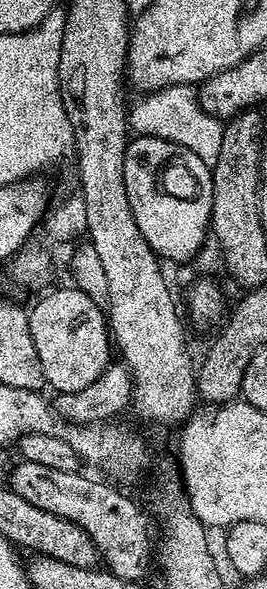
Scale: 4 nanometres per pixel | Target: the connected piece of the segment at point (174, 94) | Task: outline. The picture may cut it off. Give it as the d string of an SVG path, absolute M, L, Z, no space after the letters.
M190 86L163 87L160 91L144 94L136 107L129 111L129 127L136 136L152 135L165 141L179 143L185 149L197 153L207 167L217 165L217 153L221 149L223 123L214 115L199 107L196 92Z

